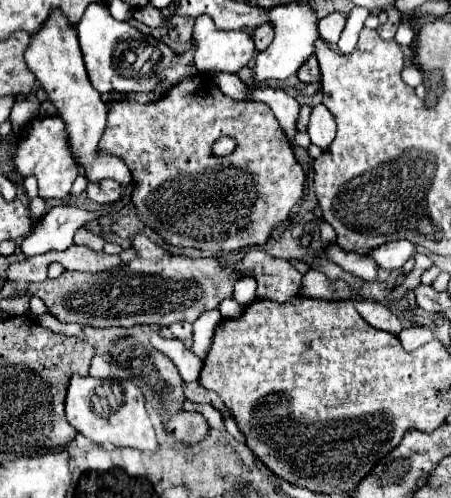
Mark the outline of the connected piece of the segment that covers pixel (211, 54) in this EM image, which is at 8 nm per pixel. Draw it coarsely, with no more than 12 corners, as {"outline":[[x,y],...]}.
{"outline":[[196,18],[194,66],[238,72],[254,56],[244,30],[216,30]]}

